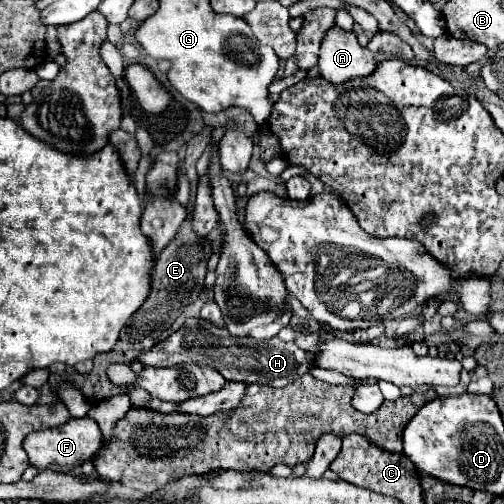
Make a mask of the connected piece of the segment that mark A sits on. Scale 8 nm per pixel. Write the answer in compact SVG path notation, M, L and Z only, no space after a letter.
M337 25L327 31L319 51L319 73L333 85L343 85L355 77L367 77L375 71L375 55L357 43L353 33Z

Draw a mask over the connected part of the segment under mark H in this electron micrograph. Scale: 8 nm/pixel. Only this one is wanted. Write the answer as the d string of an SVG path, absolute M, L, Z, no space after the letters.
M187 319L179 331L137 359L147 367L169 367L175 363L207 365L217 369L229 381L261 383L271 387L285 387L313 367L313 355L299 349L295 343L281 343L277 339L255 343L255 339L235 337L227 331L227 327L219 327L203 319Z

